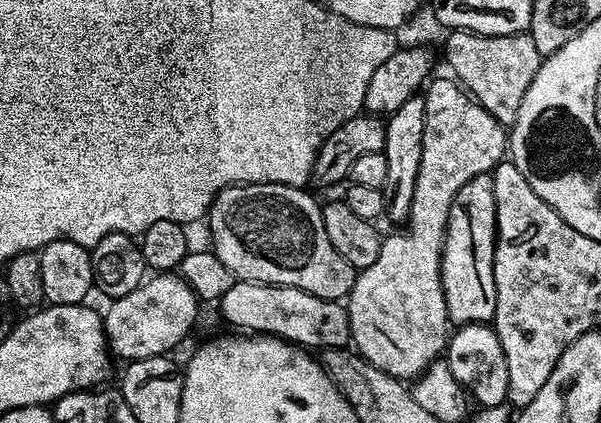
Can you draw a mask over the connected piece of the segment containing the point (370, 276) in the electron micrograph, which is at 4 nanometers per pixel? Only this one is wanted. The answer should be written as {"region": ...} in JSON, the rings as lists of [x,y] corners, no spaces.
{"region":[[[451,76],[435,77],[427,82],[422,93],[426,103],[426,131],[422,135],[422,163],[418,163],[418,183],[414,187],[414,203],[410,203],[410,215],[406,224],[397,228],[400,229],[397,233],[389,237],[387,234],[381,240],[378,259],[374,259],[370,267],[357,272],[354,287],[346,298],[351,344],[355,352],[386,375],[396,377],[403,383],[411,382],[425,373],[428,366],[445,352],[450,336],[450,322],[440,278],[450,203],[454,203],[454,195],[462,191],[470,179],[483,173],[491,174],[505,160],[510,149],[510,137],[505,126],[485,111],[459,81]]]}

